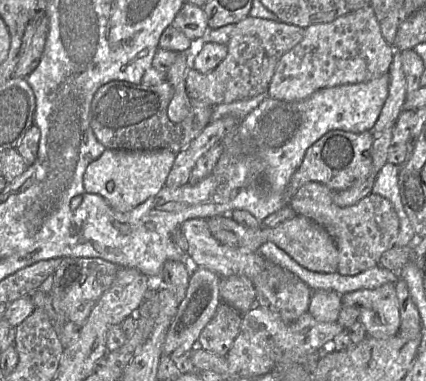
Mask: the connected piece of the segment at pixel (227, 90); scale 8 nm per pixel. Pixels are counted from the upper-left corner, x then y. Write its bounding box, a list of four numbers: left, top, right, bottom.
[186,16,304,105]

